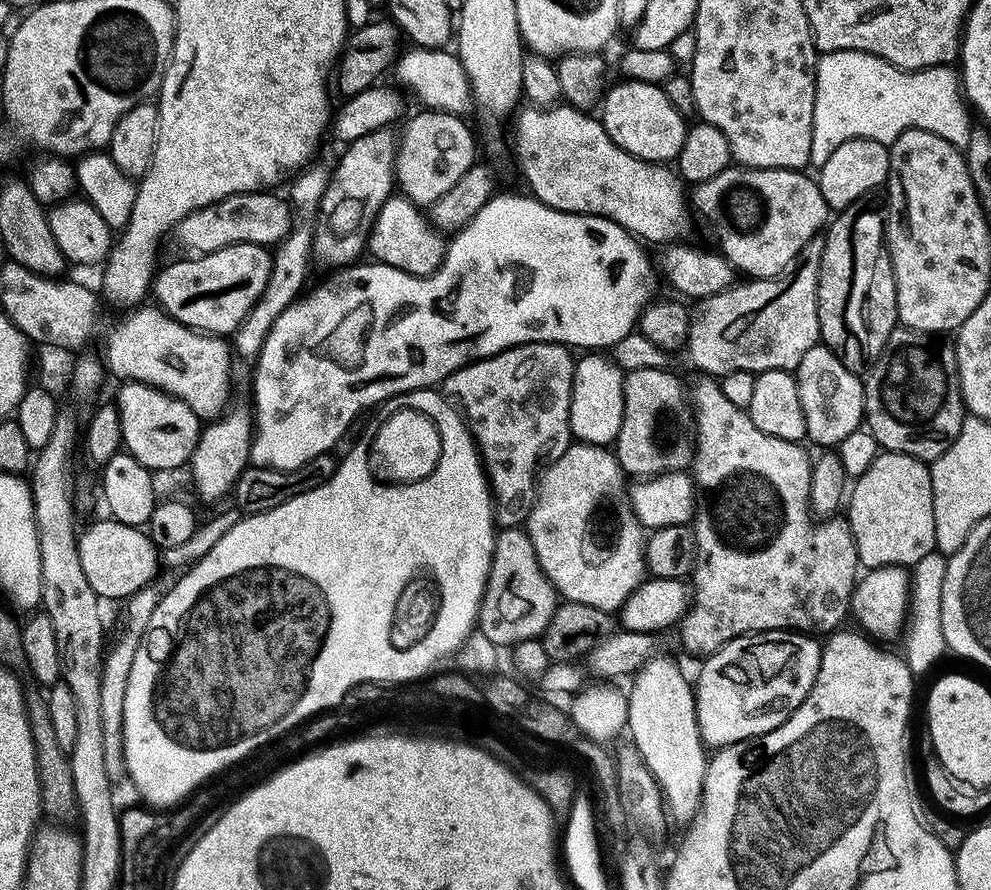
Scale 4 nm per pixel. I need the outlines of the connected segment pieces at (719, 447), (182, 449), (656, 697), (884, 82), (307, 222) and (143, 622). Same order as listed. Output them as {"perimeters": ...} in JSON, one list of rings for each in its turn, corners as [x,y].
{"perimeters":[[[[708,378],[705,379],[704,388],[696,388],[691,389],[690,392],[690,408],[694,413],[694,428],[698,433],[698,455],[693,459],[690,465],[690,475],[694,481],[695,487],[697,489],[700,488],[724,488],[720,492],[720,504],[725,508],[728,513],[725,516],[700,516],[697,515],[695,519],[691,521],[690,531],[694,537],[694,563],[692,566],[692,570],[690,573],[690,600],[691,603],[688,605],[688,611],[684,613],[680,618],[680,622],[678,625],[678,631],[680,631],[680,644],[685,648],[686,651],[689,652],[692,656],[700,656],[699,658],[707,658],[712,655],[712,653],[716,652],[718,649],[722,647],[726,642],[730,642],[734,638],[738,638],[739,636],[747,636],[750,632],[779,632],[781,630],[795,630],[797,632],[803,632],[805,634],[821,634],[820,632],[824,632],[823,634],[831,634],[837,629],[841,627],[840,624],[844,619],[849,619],[850,616],[850,605],[852,602],[852,594],[856,590],[856,585],[858,583],[858,577],[862,572],[862,565],[860,559],[858,558],[858,550],[856,549],[856,543],[854,542],[854,538],[852,537],[852,531],[850,530],[850,526],[848,525],[847,519],[840,518],[828,518],[823,522],[816,522],[818,524],[812,525],[814,522],[814,515],[812,512],[811,506],[811,474],[812,474],[812,466],[813,466],[813,457],[808,457],[808,452],[803,447],[805,446],[803,443],[797,442],[795,440],[783,440],[782,438],[774,438],[774,434],[766,434],[762,430],[758,430],[758,426],[754,426],[754,422],[748,417],[747,411],[745,409],[739,408],[738,406],[734,406],[734,402],[730,402],[730,398],[726,398],[726,394],[722,394],[722,390],[720,389],[719,383],[715,379]]],[[[124,382],[119,387],[118,407],[123,447],[128,455],[156,474],[168,472],[171,468],[180,468],[183,464],[185,467],[198,446],[202,431],[200,417],[194,414],[194,410],[190,410],[190,406],[186,406],[186,402],[148,384]]],[[[655,654],[635,673],[632,690],[628,696],[627,734],[632,735],[631,747],[635,748],[640,761],[650,770],[664,797],[666,812],[681,826],[687,825],[700,810],[700,796],[704,792],[704,770],[706,746],[700,738],[700,727],[696,721],[696,698],[693,685],[684,677],[684,672],[668,656]]],[[[858,50],[826,52],[816,62],[814,138],[810,146],[810,161],[816,166],[824,164],[826,158],[830,158],[830,154],[834,154],[834,150],[838,150],[838,146],[842,146],[842,142],[847,140],[877,140],[890,146],[902,133],[911,128],[938,134],[938,138],[946,138],[946,142],[963,150],[970,142],[970,134],[974,127],[974,120],[971,119],[973,120],[973,117],[962,95],[961,77],[951,67],[909,70],[896,68],[890,62],[869,52]]],[[[313,162],[303,169],[291,181],[292,196],[290,195],[290,204],[294,209],[294,223],[292,231],[289,232],[285,240],[281,240],[275,245],[272,252],[272,269],[270,278],[266,282],[266,290],[254,302],[250,314],[236,328],[231,337],[230,344],[234,349],[235,355],[240,356],[249,362],[255,362],[260,359],[260,351],[278,318],[284,313],[295,300],[300,299],[305,291],[304,283],[308,280],[308,267],[313,267],[314,257],[312,254],[312,233],[316,227],[316,213],[320,211],[322,196],[326,194],[326,186],[330,175],[329,165]]],[[[156,586],[144,587],[129,596],[126,600],[128,609],[124,612],[124,633],[117,638],[110,647],[103,653],[103,663],[100,669],[101,680],[101,710],[102,710],[102,733],[105,735],[105,762],[106,774],[112,782],[118,781],[119,776],[125,775],[124,771],[124,741],[121,737],[122,730],[122,702],[126,696],[126,681],[130,678],[130,666],[134,666],[134,654],[138,650],[138,646],[144,639],[144,631],[150,622],[150,614],[154,614],[154,606],[158,606],[162,592],[156,589]]]]}

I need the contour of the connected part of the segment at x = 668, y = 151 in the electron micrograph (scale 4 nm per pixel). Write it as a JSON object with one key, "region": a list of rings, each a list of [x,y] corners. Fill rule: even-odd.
{"region":[[[627,78],[621,81],[621,84],[616,84],[613,88],[611,85],[602,96],[602,123],[606,134],[610,134],[619,148],[634,154],[639,160],[663,165],[675,161],[676,155],[682,150],[686,131],[685,117],[674,110],[674,106],[670,106],[670,98],[666,98],[661,85]]]}

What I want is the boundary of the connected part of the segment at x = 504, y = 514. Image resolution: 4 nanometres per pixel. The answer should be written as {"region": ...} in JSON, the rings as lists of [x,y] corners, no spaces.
{"region":[[[519,344],[462,366],[442,381],[443,395],[454,401],[476,442],[500,528],[518,528],[527,521],[538,474],[573,443],[570,394],[575,369],[573,353],[563,344]]]}

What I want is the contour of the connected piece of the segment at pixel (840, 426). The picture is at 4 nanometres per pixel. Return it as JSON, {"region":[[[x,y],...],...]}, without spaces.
{"region":[[[817,346],[806,350],[802,362],[794,370],[802,414],[806,418],[806,436],[822,446],[837,446],[864,420],[864,385],[861,377],[852,373],[831,349]]]}

